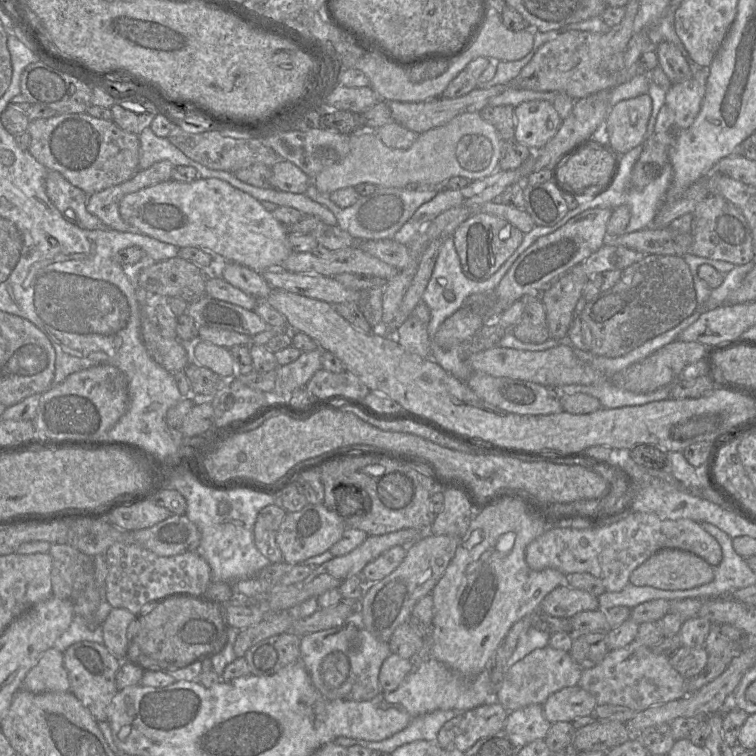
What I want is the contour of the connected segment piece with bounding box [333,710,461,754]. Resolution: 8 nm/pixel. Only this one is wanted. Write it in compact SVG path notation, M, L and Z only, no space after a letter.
M437 710L420 715L413 719L402 731L382 741L371 742L348 737L338 737L333 742L345 748L361 746L372 752L382 751L391 754L398 747L414 741L425 740L436 742L442 726L456 717L458 713L461 712L454 710Z

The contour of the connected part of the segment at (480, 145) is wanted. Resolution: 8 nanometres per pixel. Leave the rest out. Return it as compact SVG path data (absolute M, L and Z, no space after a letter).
M479 112L463 113L443 126L432 128L419 134L408 149L387 147L375 131L361 130L349 135L349 154L338 163L324 168L312 179L318 191L324 194L361 183L371 183L376 187L393 188L445 188L444 183L454 176L462 176L469 181L489 176L499 169L502 139L496 128L485 121Z

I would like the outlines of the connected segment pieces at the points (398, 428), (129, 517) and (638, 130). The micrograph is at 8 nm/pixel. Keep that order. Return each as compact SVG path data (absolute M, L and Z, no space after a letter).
M346 408L343 411L350 412L356 415L364 422L384 431L413 434L422 437L426 440L429 440L433 443L436 443L440 446L470 453L470 451L468 451L469 447L466 444L463 444L455 439L448 438L440 434L439 432L432 430L426 426L422 426L410 421L386 422L386 421L377 420L365 415L364 413L362 413L361 411L355 408Z
M152 500L130 507L121 507L112 512L108 521L124 531L146 529L160 523L173 515L165 507Z
M648 93L622 100L611 107L605 121L605 135L615 149L625 154L644 143L652 108Z

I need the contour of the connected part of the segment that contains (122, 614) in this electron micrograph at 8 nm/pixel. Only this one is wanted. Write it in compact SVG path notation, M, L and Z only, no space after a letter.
M113 608L102 623L103 645L118 659L126 659L127 629L137 617L124 608Z

